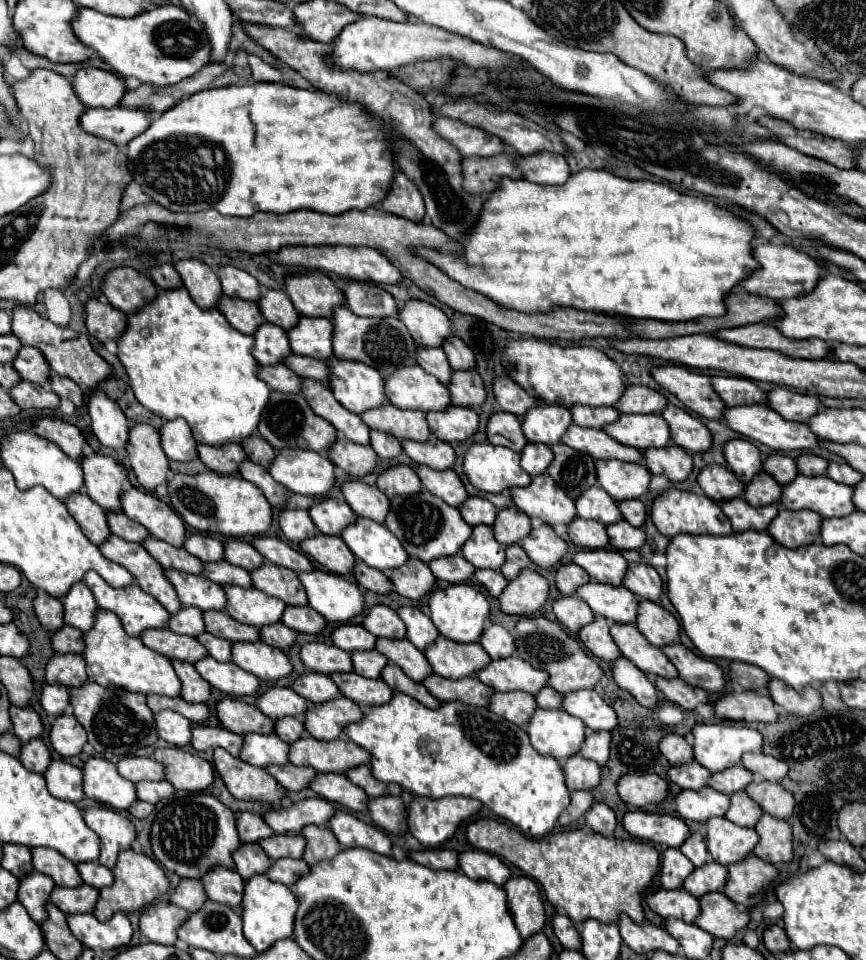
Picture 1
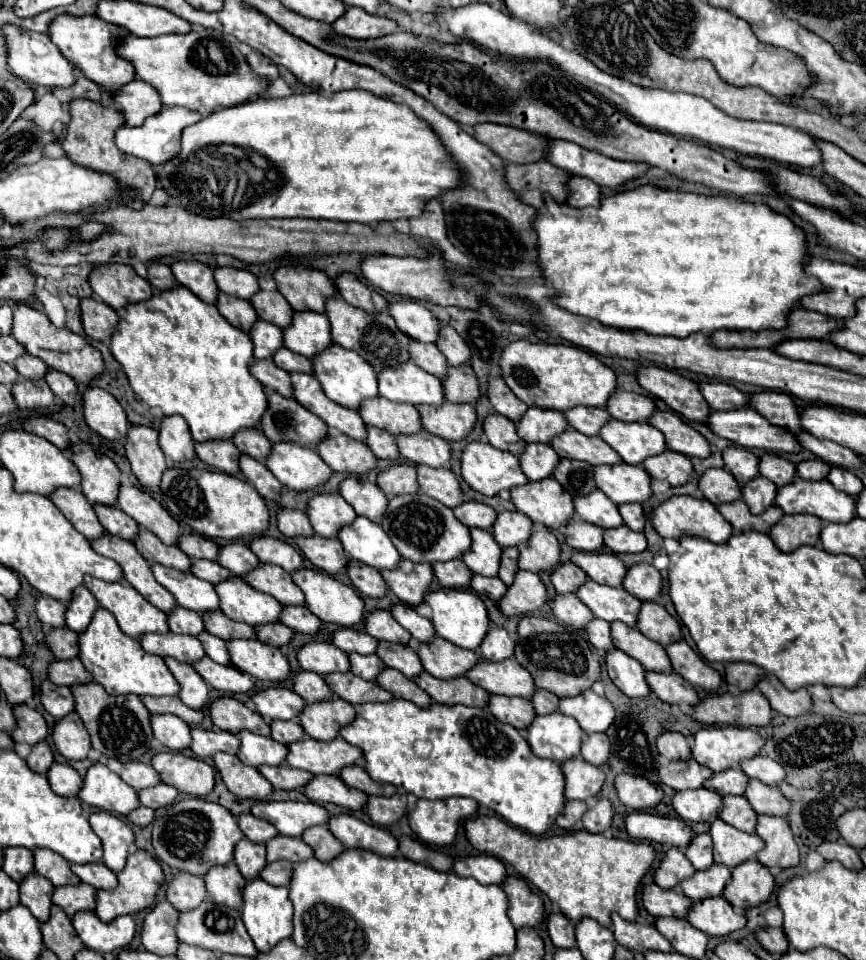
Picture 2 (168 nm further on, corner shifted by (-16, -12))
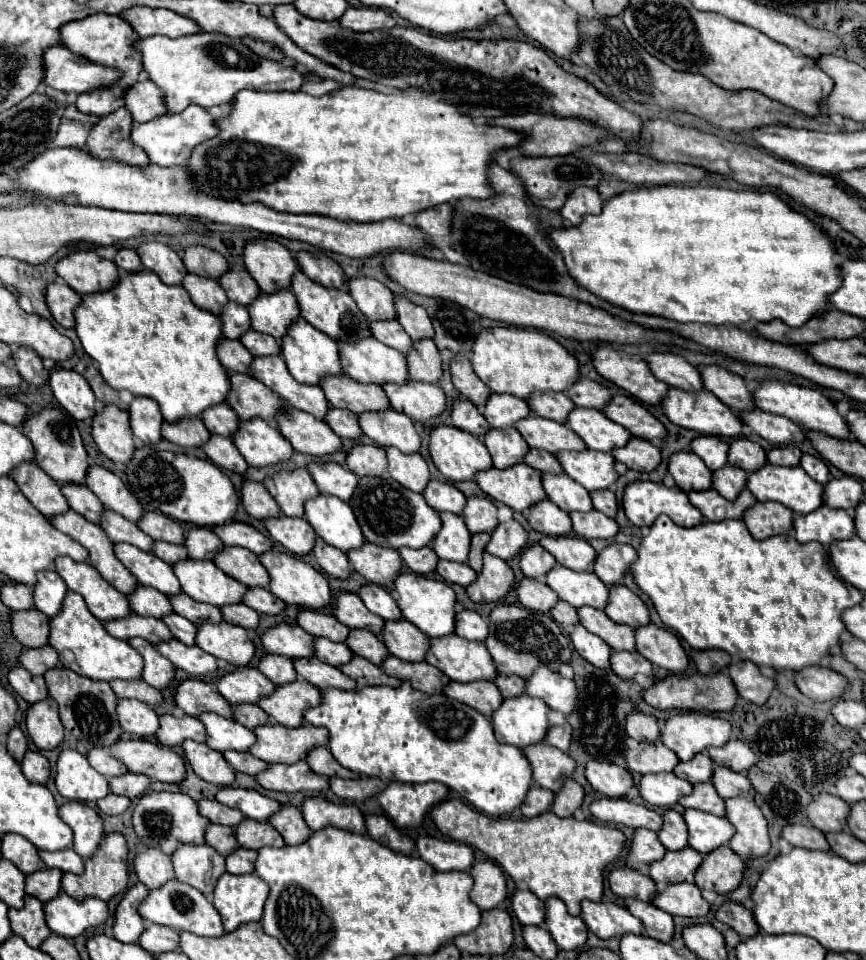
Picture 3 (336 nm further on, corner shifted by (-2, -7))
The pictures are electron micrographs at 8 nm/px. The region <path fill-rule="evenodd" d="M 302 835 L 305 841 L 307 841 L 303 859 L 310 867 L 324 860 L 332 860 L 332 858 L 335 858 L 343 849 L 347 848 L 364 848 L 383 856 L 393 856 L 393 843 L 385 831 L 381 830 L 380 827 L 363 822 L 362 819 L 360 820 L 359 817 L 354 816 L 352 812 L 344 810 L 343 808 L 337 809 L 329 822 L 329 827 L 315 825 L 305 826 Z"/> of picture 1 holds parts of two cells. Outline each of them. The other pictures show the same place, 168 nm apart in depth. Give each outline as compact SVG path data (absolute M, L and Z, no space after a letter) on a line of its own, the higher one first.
M343 808L337 809L331 818L329 830L332 830L343 849L364 848L383 856L393 856L393 843L385 831L363 822Z
M305 826L302 835L307 841L303 859L310 867L324 860L332 860L343 850L329 827Z

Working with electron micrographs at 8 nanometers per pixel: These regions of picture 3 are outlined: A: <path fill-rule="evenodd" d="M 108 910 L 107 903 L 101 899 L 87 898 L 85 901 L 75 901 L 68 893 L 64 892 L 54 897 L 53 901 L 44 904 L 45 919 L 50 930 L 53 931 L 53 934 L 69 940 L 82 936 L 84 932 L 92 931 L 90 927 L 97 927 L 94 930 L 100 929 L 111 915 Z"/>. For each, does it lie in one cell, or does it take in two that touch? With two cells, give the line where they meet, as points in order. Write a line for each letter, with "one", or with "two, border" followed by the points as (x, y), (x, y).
A: one

